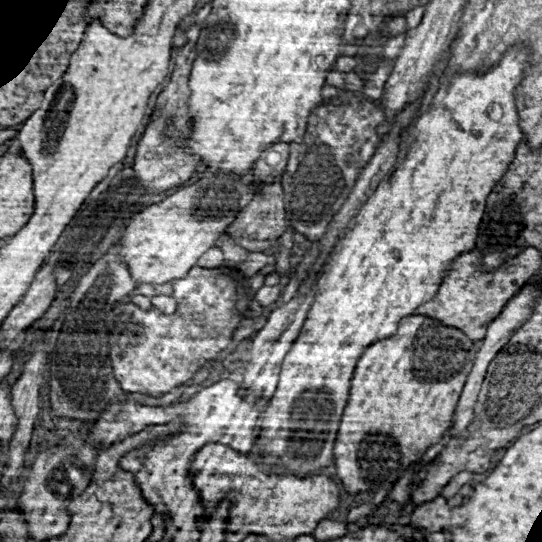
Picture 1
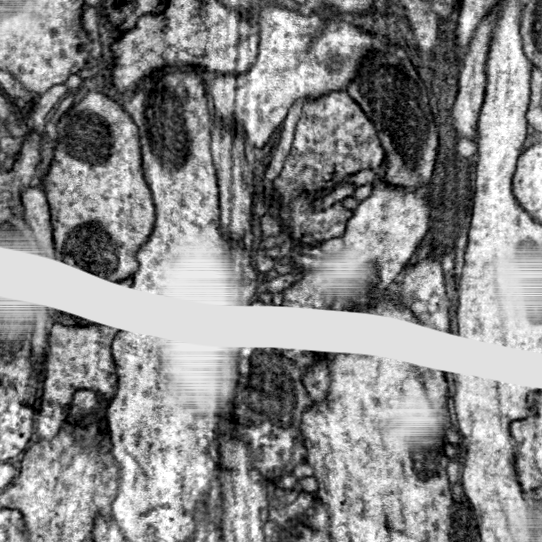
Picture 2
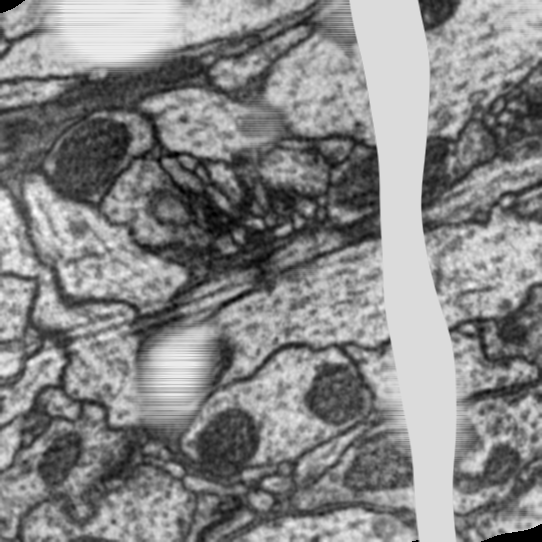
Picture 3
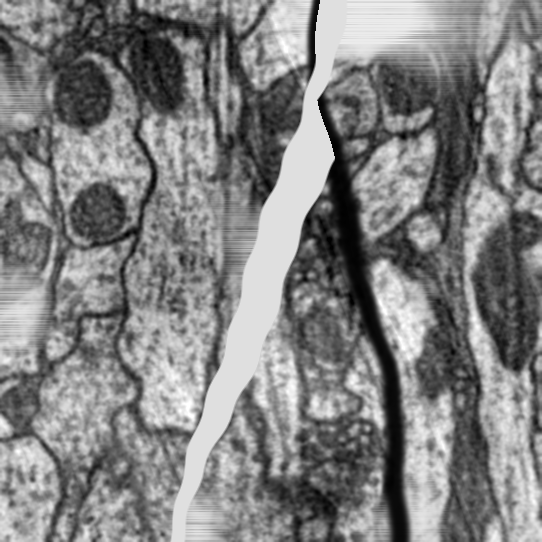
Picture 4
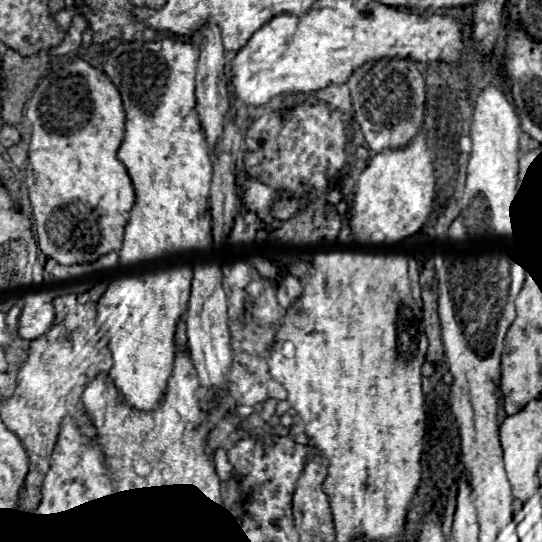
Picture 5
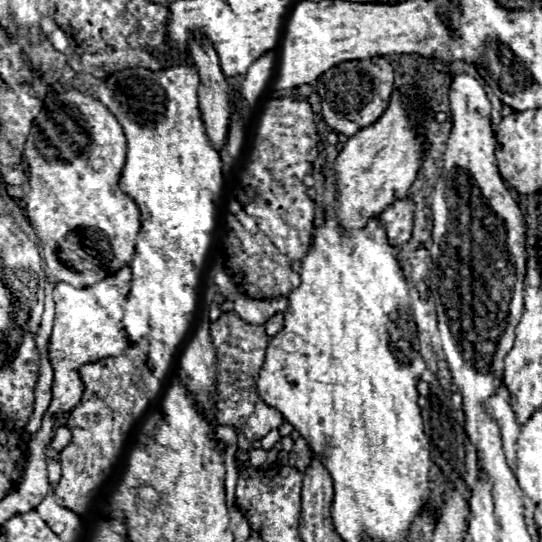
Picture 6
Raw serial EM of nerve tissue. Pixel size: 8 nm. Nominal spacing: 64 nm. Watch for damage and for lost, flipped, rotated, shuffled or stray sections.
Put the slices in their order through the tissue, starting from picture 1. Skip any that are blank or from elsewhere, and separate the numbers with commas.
1, 2, 3, 4, 5, 6

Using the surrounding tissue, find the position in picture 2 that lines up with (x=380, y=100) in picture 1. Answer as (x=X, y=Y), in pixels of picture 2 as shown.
(x=258, y=484)

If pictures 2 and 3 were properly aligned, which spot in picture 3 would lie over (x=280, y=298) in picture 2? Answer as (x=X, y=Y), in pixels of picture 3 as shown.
(x=314, y=199)

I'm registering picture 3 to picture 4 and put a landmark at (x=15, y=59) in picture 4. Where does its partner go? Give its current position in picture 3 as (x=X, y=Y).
(x=207, y=519)

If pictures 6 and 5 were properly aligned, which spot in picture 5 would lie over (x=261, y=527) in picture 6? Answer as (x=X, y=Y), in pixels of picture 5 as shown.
(x=250, y=494)

